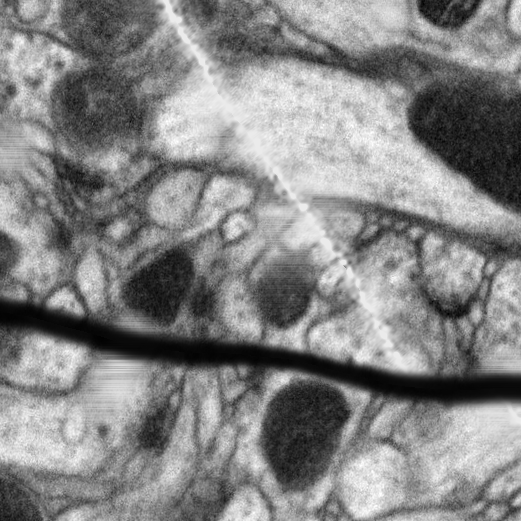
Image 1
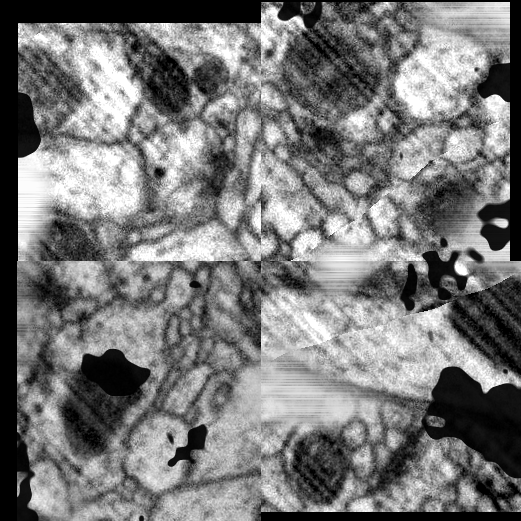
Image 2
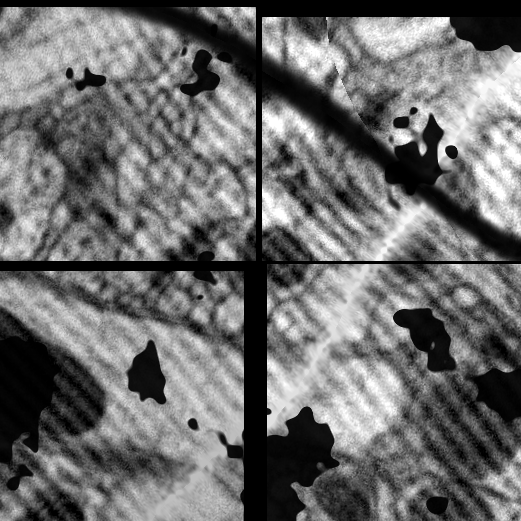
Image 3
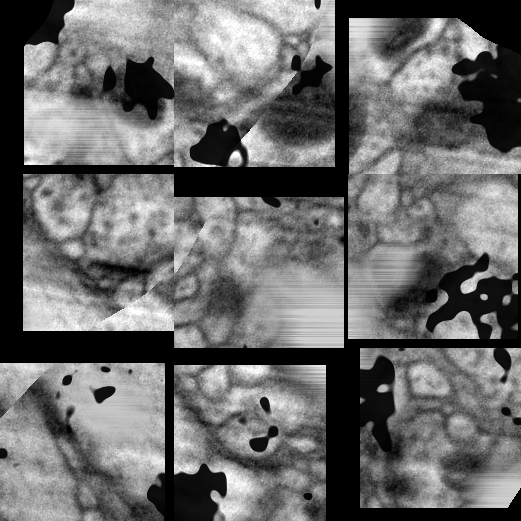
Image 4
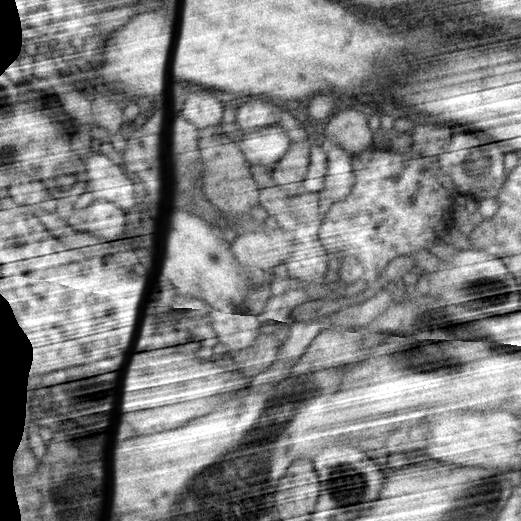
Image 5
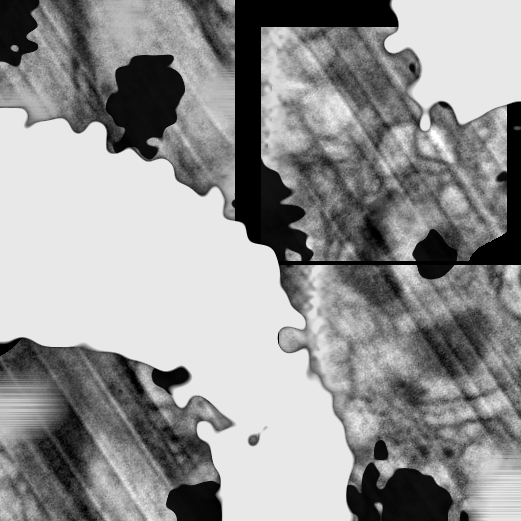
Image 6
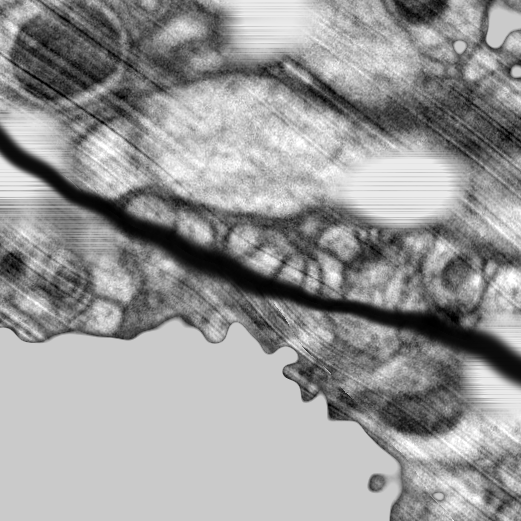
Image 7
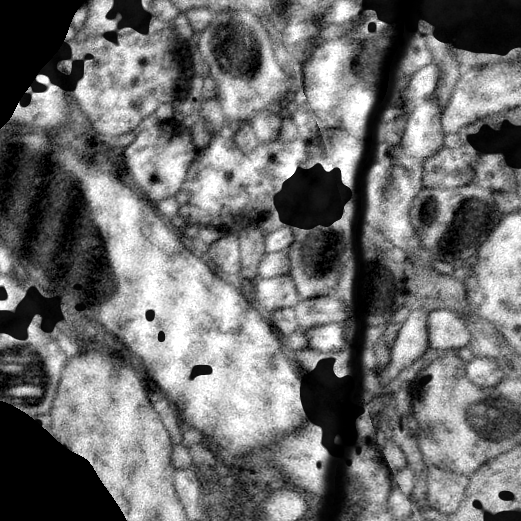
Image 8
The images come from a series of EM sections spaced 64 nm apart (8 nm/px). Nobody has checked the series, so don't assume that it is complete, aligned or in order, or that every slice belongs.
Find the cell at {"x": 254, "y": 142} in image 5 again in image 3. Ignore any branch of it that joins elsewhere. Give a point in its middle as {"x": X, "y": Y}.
{"x": 231, "y": 315}

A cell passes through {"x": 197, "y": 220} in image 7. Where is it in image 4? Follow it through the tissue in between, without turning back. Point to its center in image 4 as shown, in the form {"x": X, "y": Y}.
{"x": 214, "y": 379}

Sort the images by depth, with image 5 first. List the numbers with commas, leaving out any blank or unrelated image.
5, 7, 6, 4, 8, 1, 2, 3

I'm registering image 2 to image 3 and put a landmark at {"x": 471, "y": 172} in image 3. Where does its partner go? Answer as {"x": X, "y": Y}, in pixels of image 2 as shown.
{"x": 135, "y": 89}

